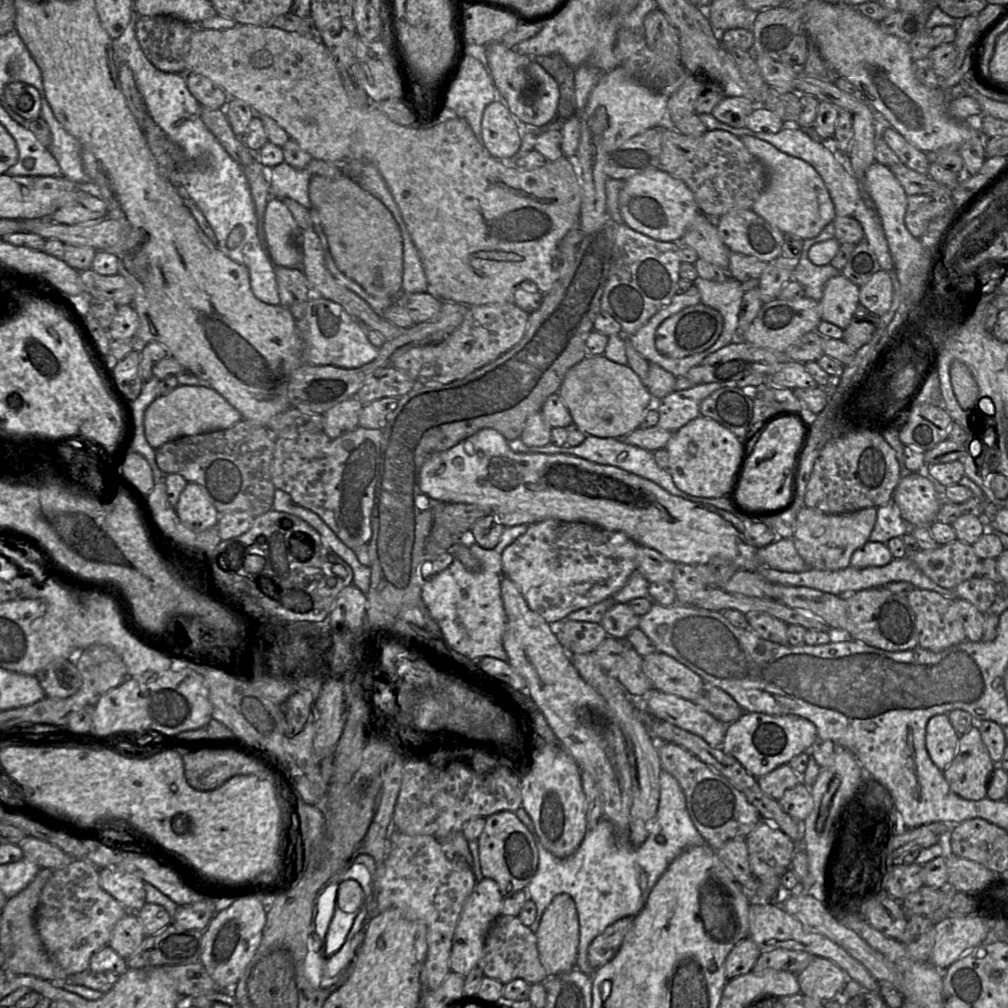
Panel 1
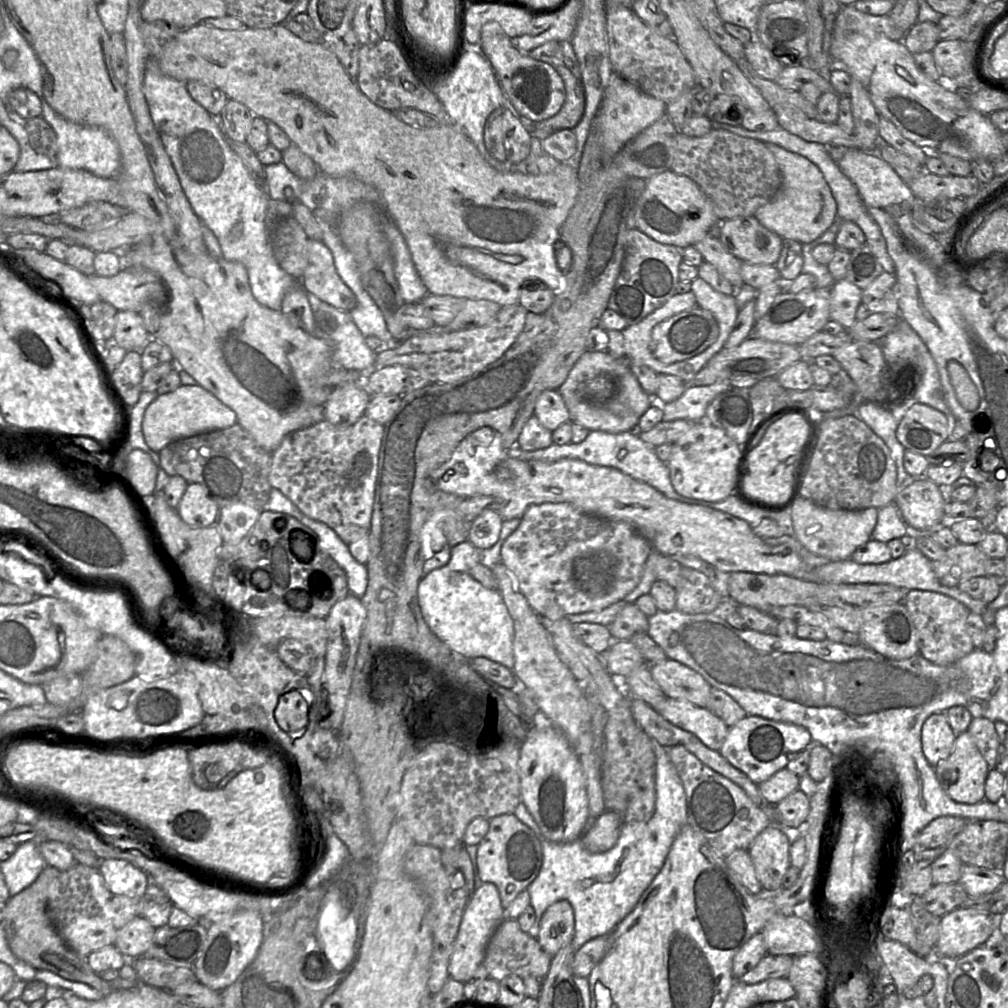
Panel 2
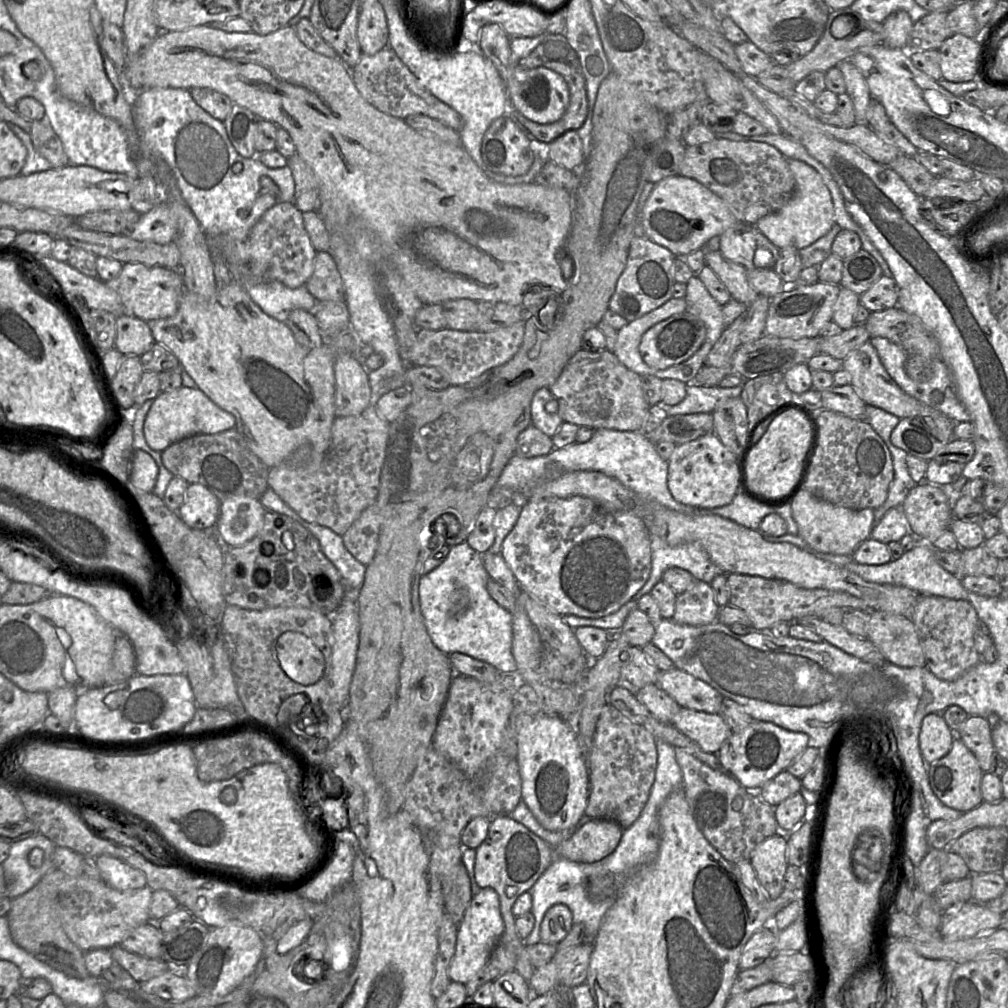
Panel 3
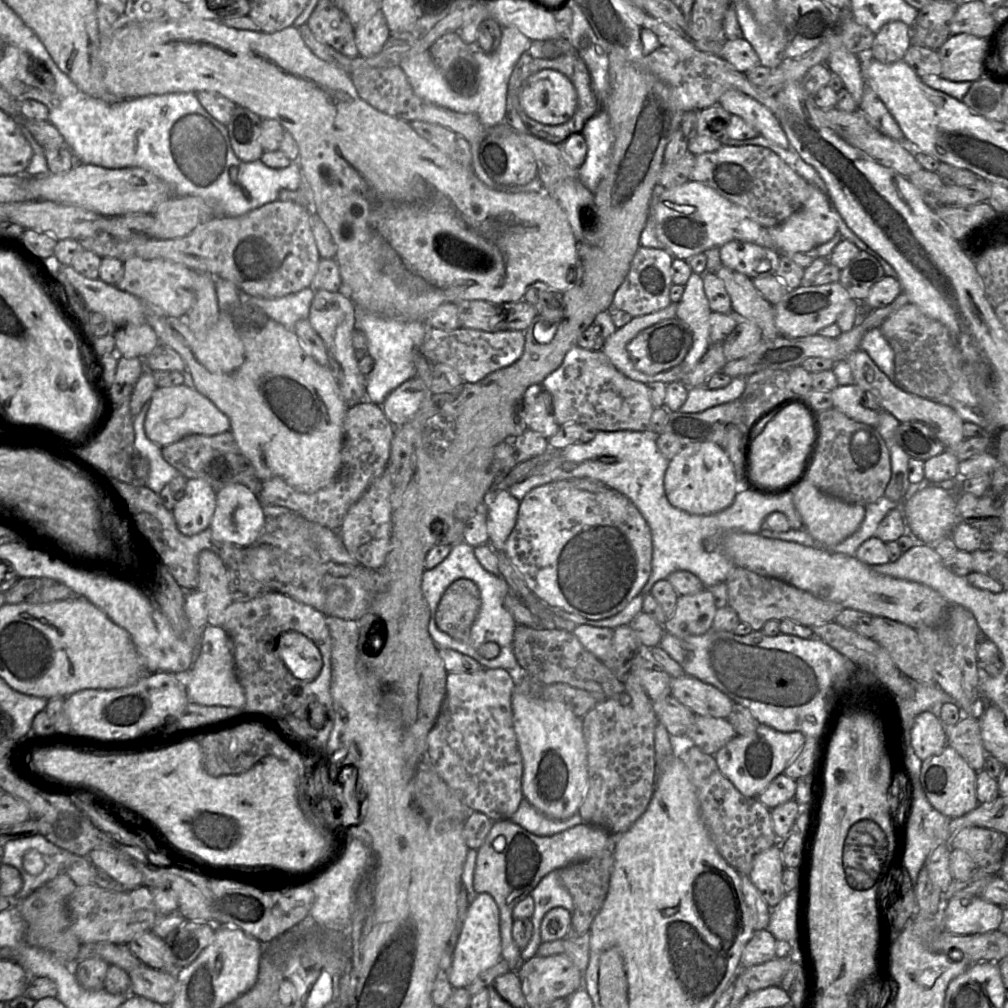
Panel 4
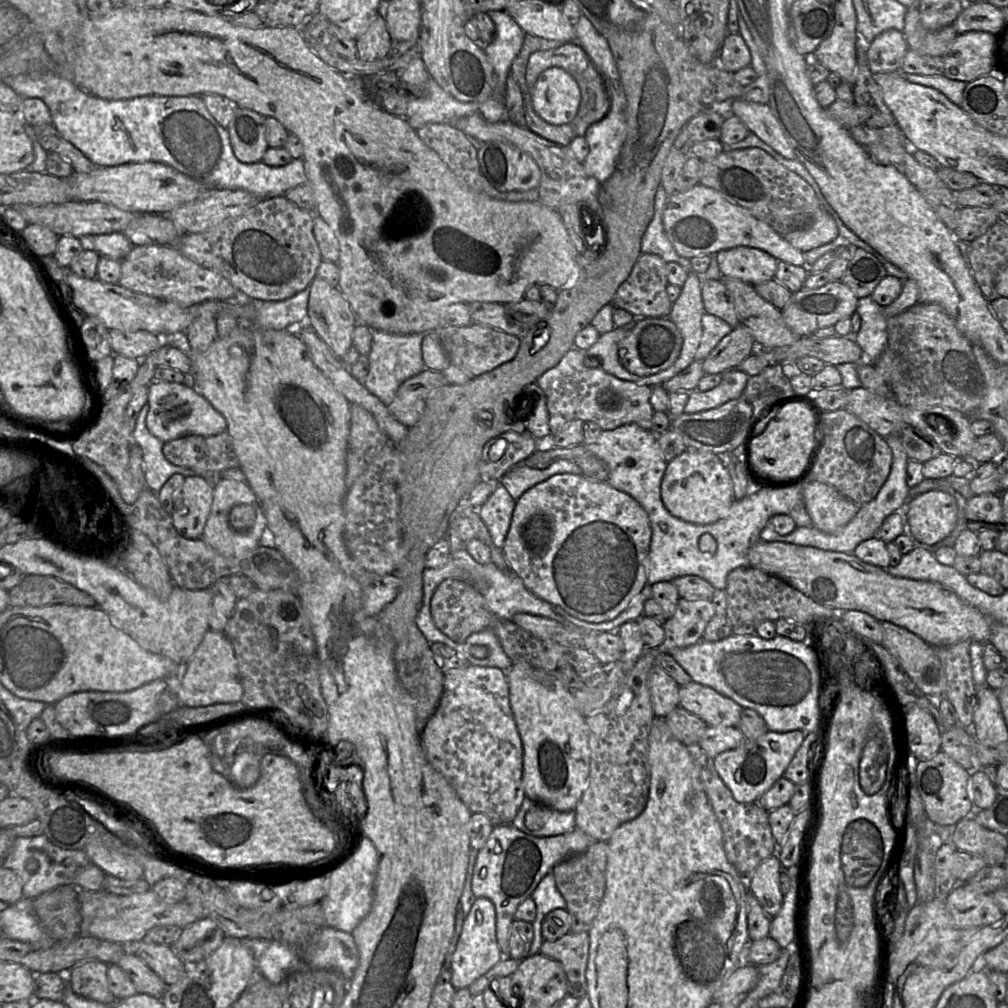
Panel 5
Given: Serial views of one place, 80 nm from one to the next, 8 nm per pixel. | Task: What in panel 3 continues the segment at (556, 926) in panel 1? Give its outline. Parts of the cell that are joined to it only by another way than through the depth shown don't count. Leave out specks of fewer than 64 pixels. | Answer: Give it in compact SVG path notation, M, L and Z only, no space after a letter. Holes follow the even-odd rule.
M562 903L555 904L545 913L540 927L540 942L558 944L570 932L573 915L570 908Z

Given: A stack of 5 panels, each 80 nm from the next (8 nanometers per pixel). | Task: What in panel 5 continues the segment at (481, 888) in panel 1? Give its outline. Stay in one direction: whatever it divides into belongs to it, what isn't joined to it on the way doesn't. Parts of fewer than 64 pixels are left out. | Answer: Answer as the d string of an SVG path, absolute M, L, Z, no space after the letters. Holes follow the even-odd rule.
M484 897L476 898L465 917L462 932L452 956L452 978L454 988L468 988L487 973L503 958L496 937L496 910L494 903Z

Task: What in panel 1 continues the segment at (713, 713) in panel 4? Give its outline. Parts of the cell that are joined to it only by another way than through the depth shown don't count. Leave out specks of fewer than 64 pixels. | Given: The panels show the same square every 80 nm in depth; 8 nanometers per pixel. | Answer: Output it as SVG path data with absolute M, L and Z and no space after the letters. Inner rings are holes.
M655 652L643 658L643 671L654 689L695 701L705 681L673 657Z

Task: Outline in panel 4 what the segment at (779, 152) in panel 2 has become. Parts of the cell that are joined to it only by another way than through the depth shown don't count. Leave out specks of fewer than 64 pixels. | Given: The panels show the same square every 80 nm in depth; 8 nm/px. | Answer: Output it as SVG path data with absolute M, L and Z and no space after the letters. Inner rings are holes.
M815 186L801 209L790 215L782 223L768 227L768 233L781 253L806 252L828 242L838 232L837 222L831 212L826 196Z

